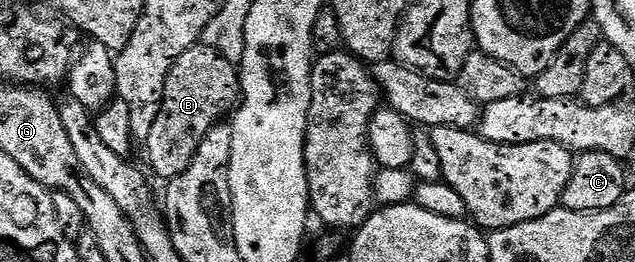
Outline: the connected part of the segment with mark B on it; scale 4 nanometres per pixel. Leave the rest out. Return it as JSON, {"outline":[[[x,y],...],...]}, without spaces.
{"outline":[[[200,44],[189,48],[189,52],[182,54],[173,64],[165,80],[161,112],[157,112],[157,120],[145,143],[147,162],[152,170],[150,173],[155,173],[162,180],[181,176],[181,172],[185,172],[185,168],[193,164],[193,156],[201,140],[205,140],[208,132],[220,125],[240,102],[241,87],[237,66],[212,47]]]}

